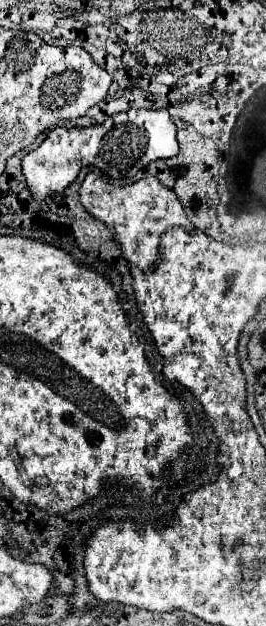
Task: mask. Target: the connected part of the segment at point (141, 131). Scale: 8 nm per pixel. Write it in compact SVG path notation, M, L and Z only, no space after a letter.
M128 109L108 117L102 125L92 127L54 127L44 143L30 151L22 159L22 173L34 199L42 201L52 193L64 193L64 189L76 179L82 165L100 165L100 171L108 177L132 179L148 163L156 159L168 159L178 155L176 125L166 109Z

